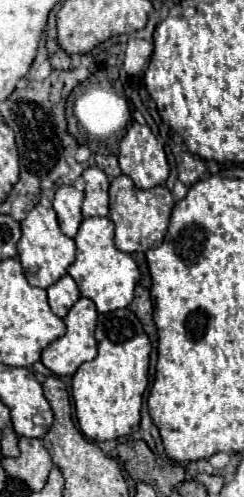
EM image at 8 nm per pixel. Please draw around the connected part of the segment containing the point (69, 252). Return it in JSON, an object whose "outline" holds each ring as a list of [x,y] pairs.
{"outline":[[[37,204],[27,214],[27,218],[21,222],[21,240],[17,244],[17,256],[23,266],[25,278],[31,286],[49,288],[61,276],[67,274],[67,268],[75,262],[75,242],[73,242],[73,238],[69,238],[61,232],[59,222],[57,222],[57,214],[51,206]]]}

